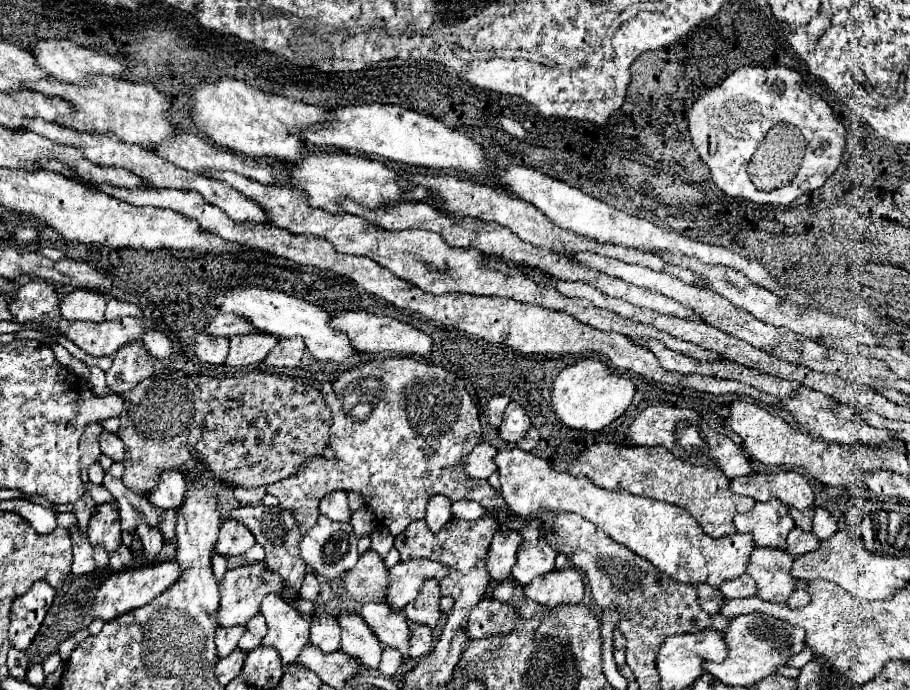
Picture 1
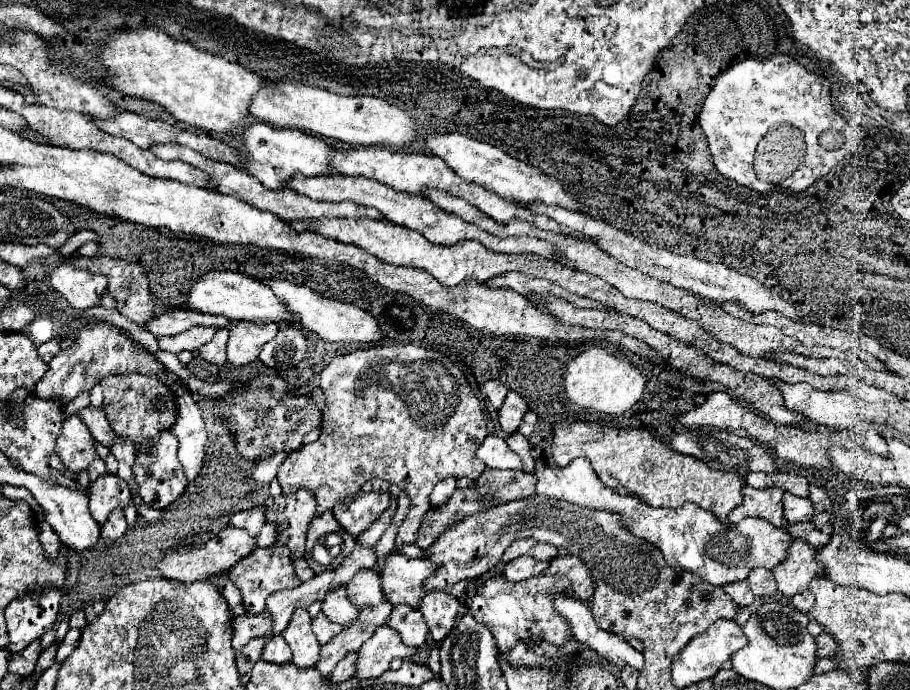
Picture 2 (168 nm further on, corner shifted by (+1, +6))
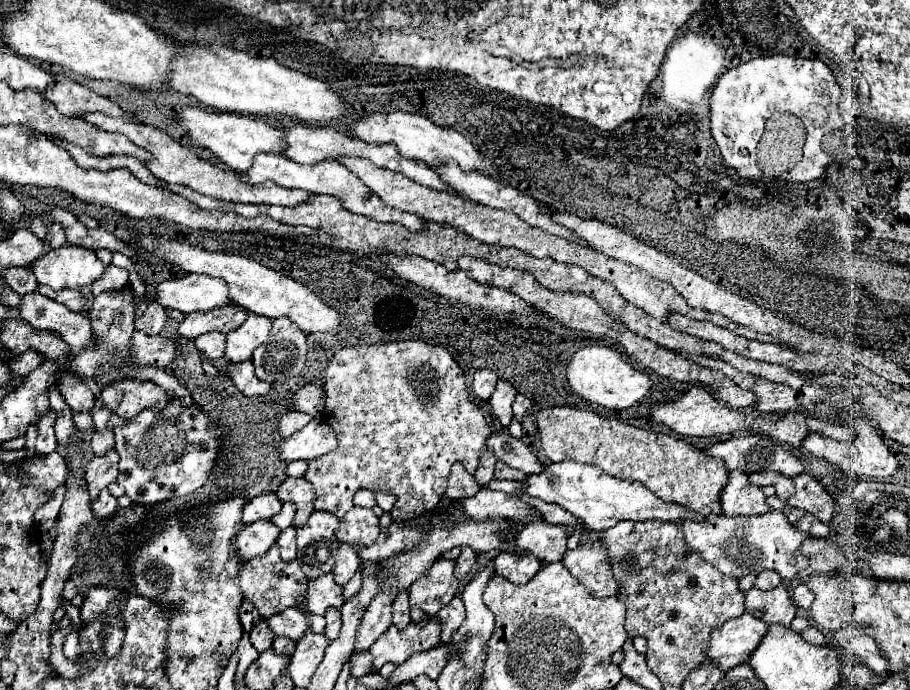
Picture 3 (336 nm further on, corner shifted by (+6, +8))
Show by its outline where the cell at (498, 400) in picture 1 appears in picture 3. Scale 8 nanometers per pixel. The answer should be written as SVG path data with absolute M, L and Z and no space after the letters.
M480 370L480 372L476 372L476 374L474 374L474 392L476 392L480 398L488 400L490 394L494 392L496 380L498 380L498 376L496 376L492 370Z

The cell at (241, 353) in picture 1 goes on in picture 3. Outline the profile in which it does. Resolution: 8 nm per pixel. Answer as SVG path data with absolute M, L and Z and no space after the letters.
M250 314L248 320L228 334L226 358L232 362L246 362L252 358L256 346L266 342L272 328L272 320L266 316Z

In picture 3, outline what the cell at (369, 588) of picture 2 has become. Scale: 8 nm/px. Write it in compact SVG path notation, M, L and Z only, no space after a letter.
M338 544L338 556L336 556L336 564L334 564L334 580L340 582L340 584L346 584L354 572L358 570L360 566L360 560L358 560L358 554L348 546L348 544Z

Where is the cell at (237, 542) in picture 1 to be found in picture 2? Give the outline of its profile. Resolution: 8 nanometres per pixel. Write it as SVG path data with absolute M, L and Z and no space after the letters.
M251 508L251 510L243 510L231 516L229 522L231 528L243 528L247 530L251 536L257 536L261 532L261 528L265 526L265 516L263 516L263 508Z

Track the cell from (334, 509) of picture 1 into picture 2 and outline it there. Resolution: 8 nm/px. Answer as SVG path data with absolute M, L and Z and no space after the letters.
M359 492L351 502L339 502L333 514L337 522L357 538L357 534L365 530L385 508L389 508L389 494Z

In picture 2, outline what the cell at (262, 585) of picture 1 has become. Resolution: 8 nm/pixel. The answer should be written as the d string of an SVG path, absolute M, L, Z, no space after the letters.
M273 544L267 548L255 548L253 554L249 554L247 558L243 558L243 562L239 562L239 566L231 568L229 578L235 586L239 586L239 592L243 596L243 608L247 614L263 612L265 610L265 598L271 592L295 588L301 584L301 580L293 572L293 564L289 562L289 550L279 546L279 544Z

